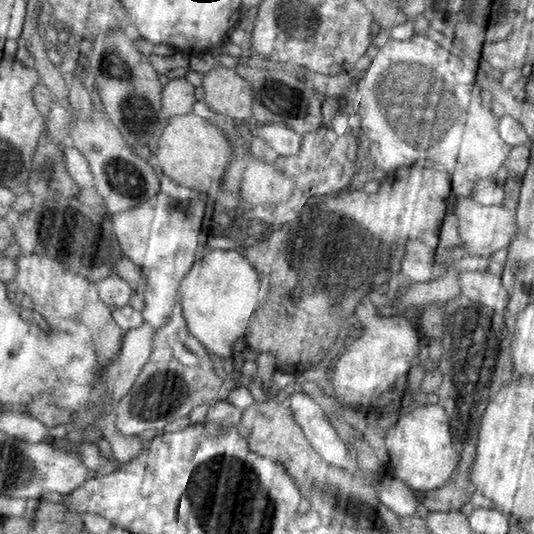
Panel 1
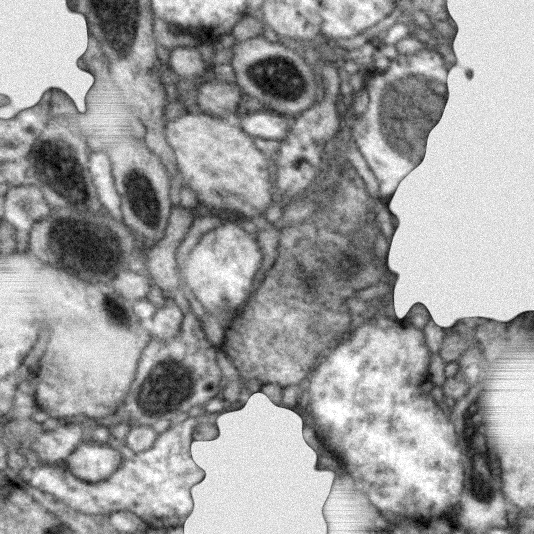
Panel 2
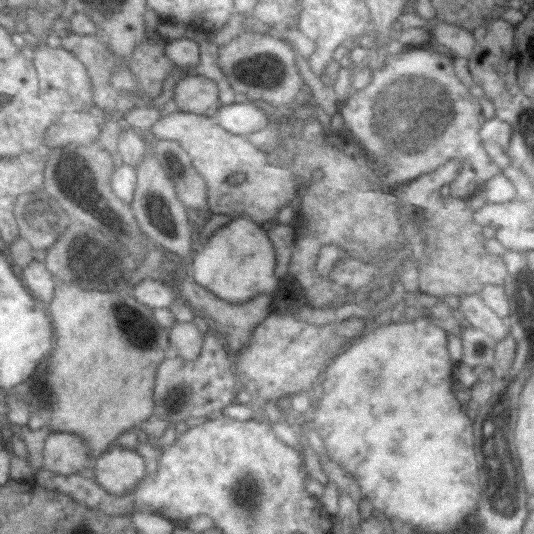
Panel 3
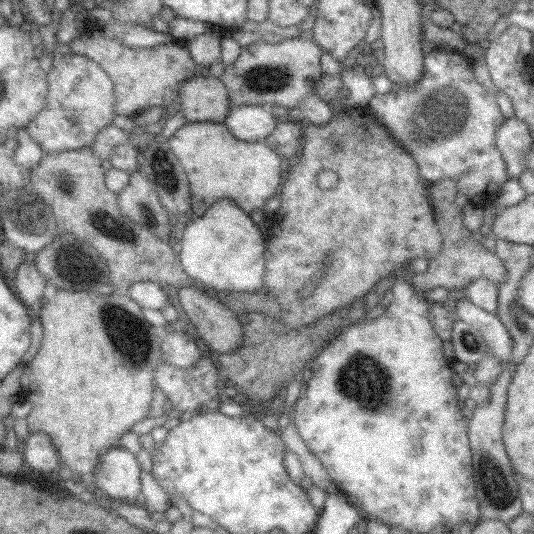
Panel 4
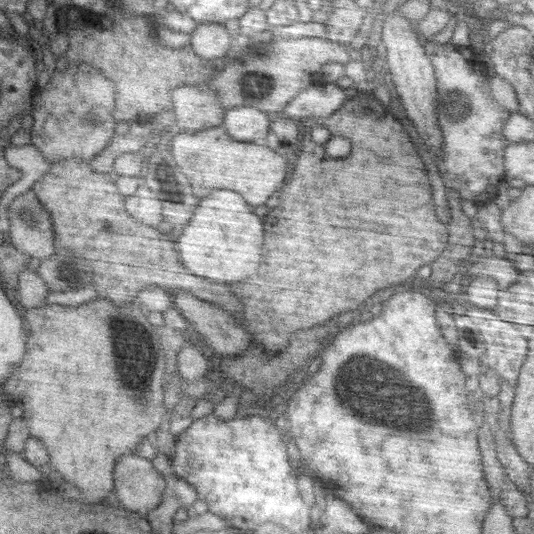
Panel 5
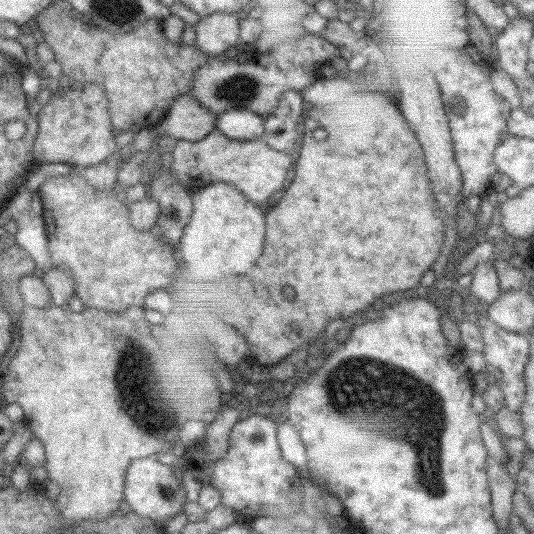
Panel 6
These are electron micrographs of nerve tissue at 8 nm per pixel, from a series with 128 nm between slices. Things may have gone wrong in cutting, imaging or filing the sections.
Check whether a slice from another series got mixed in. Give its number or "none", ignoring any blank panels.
none

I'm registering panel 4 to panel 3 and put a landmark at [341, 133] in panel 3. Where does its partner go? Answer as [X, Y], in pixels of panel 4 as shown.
[355, 137]

